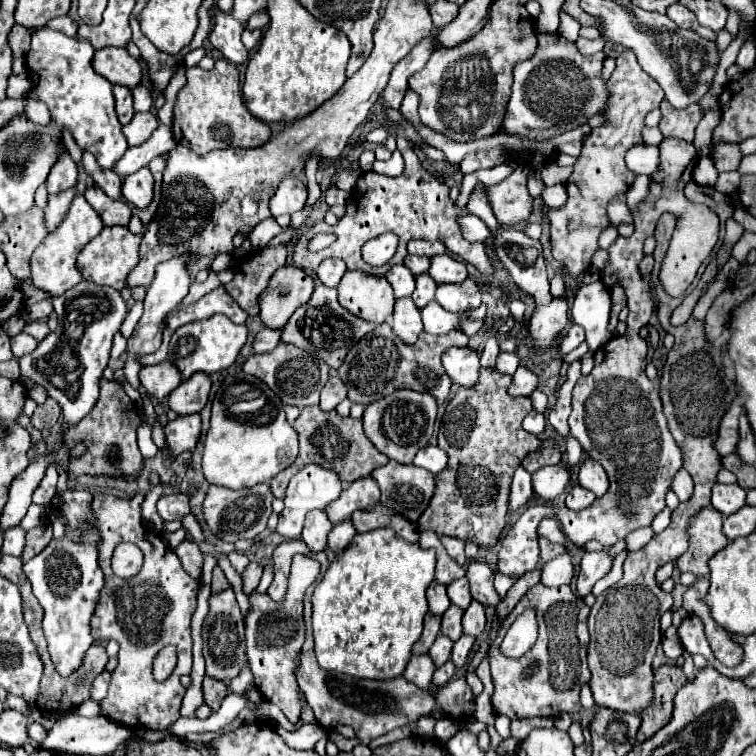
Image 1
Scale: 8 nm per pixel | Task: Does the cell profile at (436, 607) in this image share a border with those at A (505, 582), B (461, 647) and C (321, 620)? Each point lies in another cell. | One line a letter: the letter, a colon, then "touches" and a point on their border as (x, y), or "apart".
A: apart
B: apart
C: touches (425, 595)

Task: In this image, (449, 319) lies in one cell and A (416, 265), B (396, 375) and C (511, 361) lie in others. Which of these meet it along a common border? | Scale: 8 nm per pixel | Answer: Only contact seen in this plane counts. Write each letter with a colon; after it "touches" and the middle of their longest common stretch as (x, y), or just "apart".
A: apart
B: touches (440, 334)
C: apart

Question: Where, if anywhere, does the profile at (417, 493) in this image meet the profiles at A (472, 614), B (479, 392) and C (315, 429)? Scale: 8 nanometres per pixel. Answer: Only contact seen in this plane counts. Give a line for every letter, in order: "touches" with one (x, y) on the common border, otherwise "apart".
A: apart
B: touches (423, 511)
C: touches (378, 466)

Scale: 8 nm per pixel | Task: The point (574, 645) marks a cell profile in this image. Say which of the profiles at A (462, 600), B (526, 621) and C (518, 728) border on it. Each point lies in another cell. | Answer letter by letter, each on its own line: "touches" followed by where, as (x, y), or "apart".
A: apart
B: touches (506, 632)
C: touches (532, 717)

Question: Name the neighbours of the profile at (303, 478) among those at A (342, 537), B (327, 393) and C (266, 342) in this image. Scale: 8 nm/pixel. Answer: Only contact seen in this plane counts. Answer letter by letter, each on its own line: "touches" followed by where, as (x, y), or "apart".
A: apart
B: apart
C: apart

